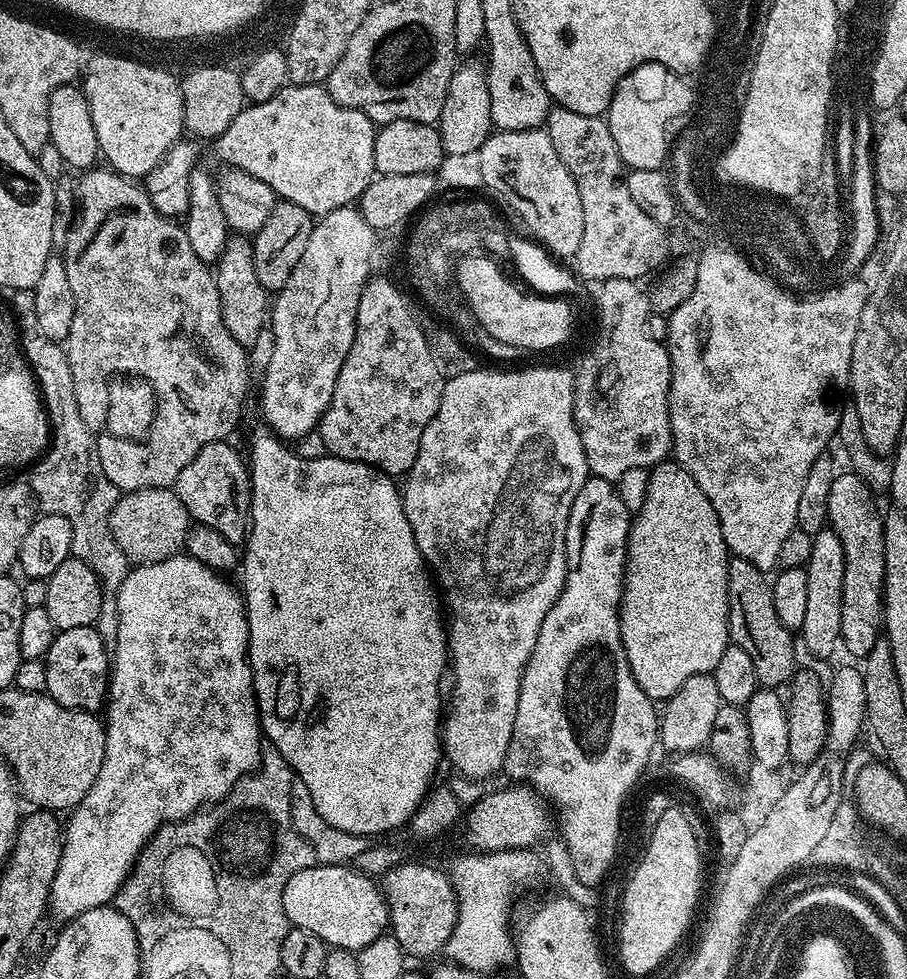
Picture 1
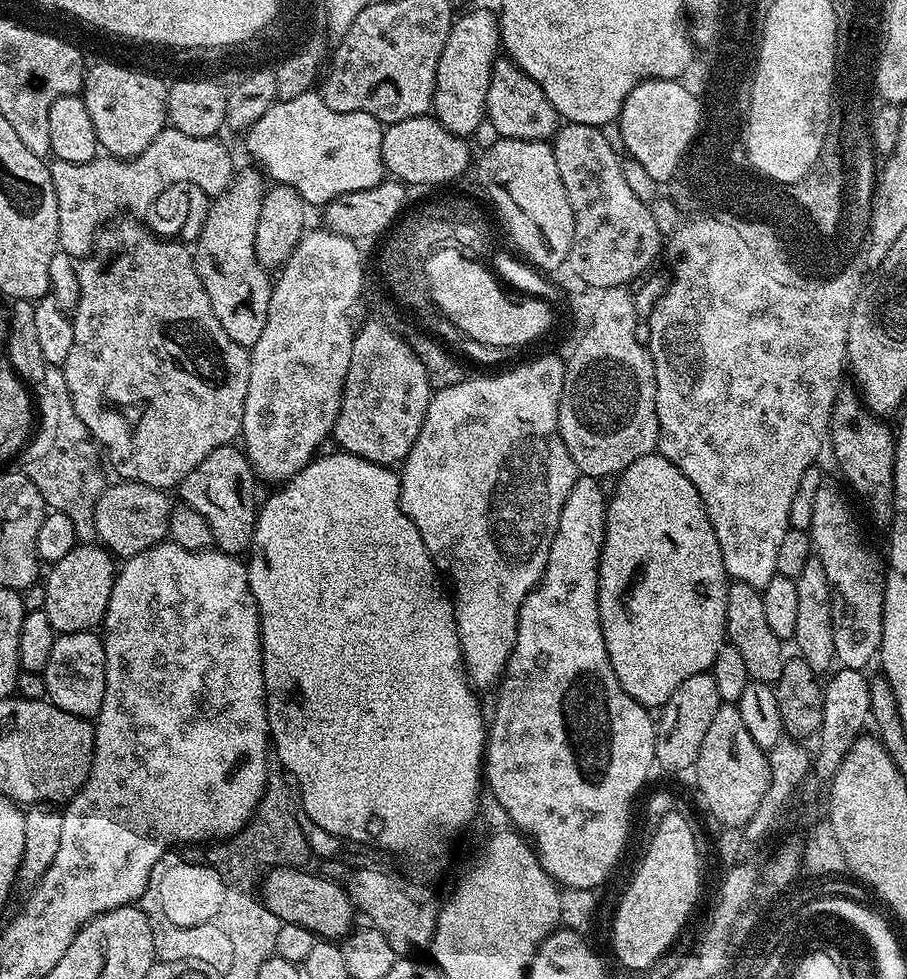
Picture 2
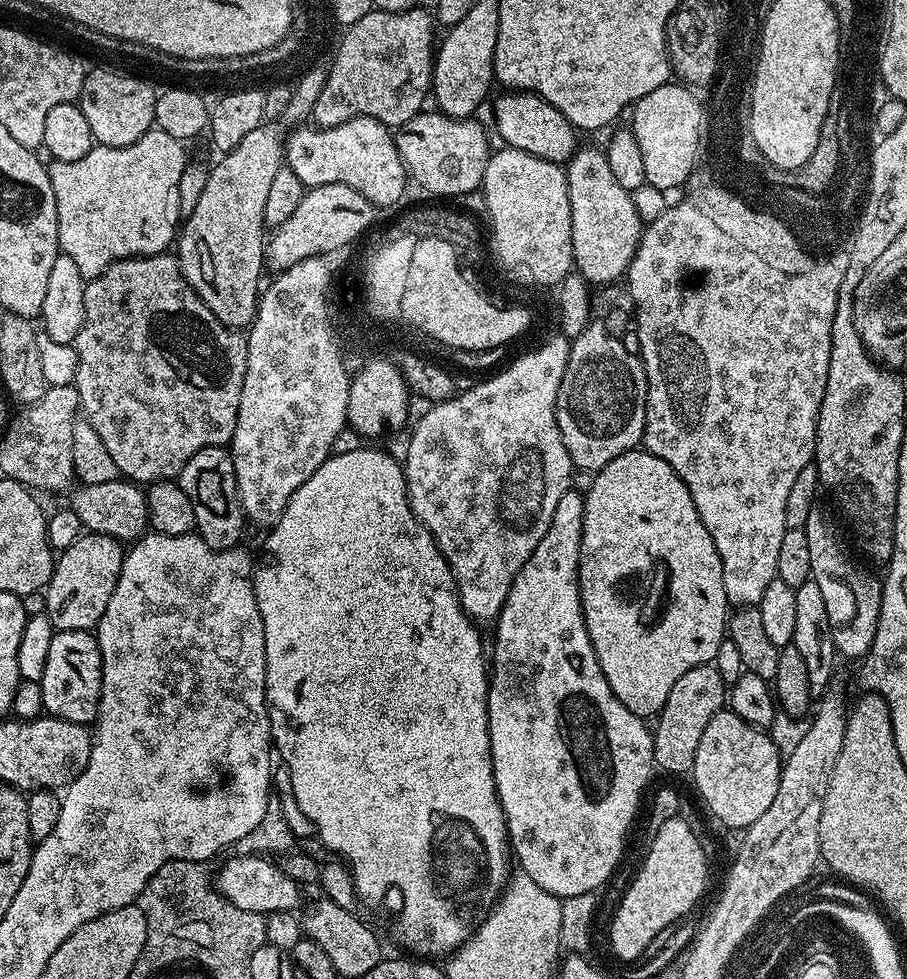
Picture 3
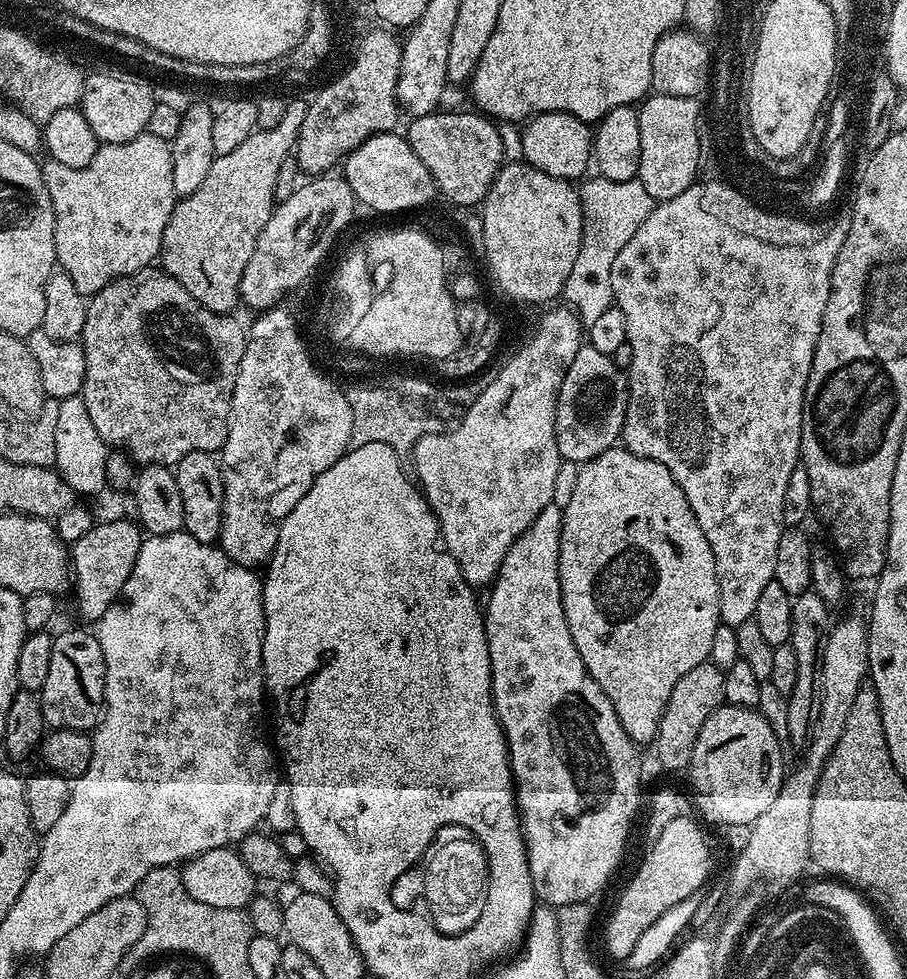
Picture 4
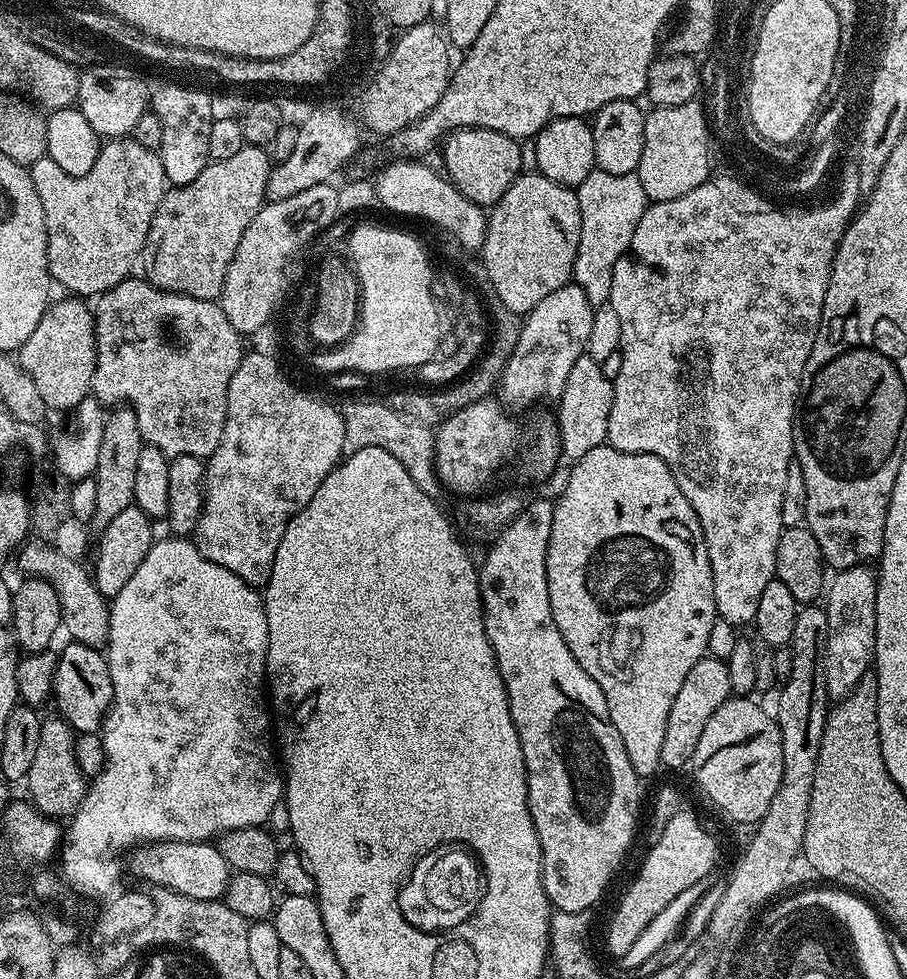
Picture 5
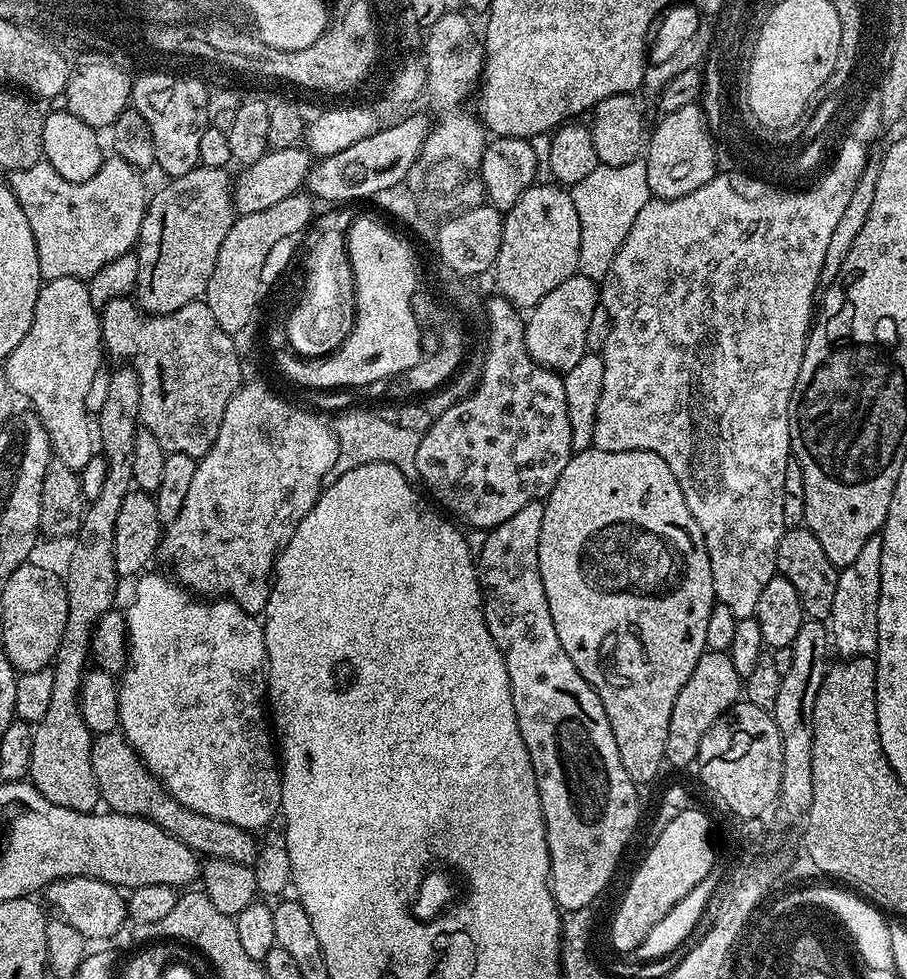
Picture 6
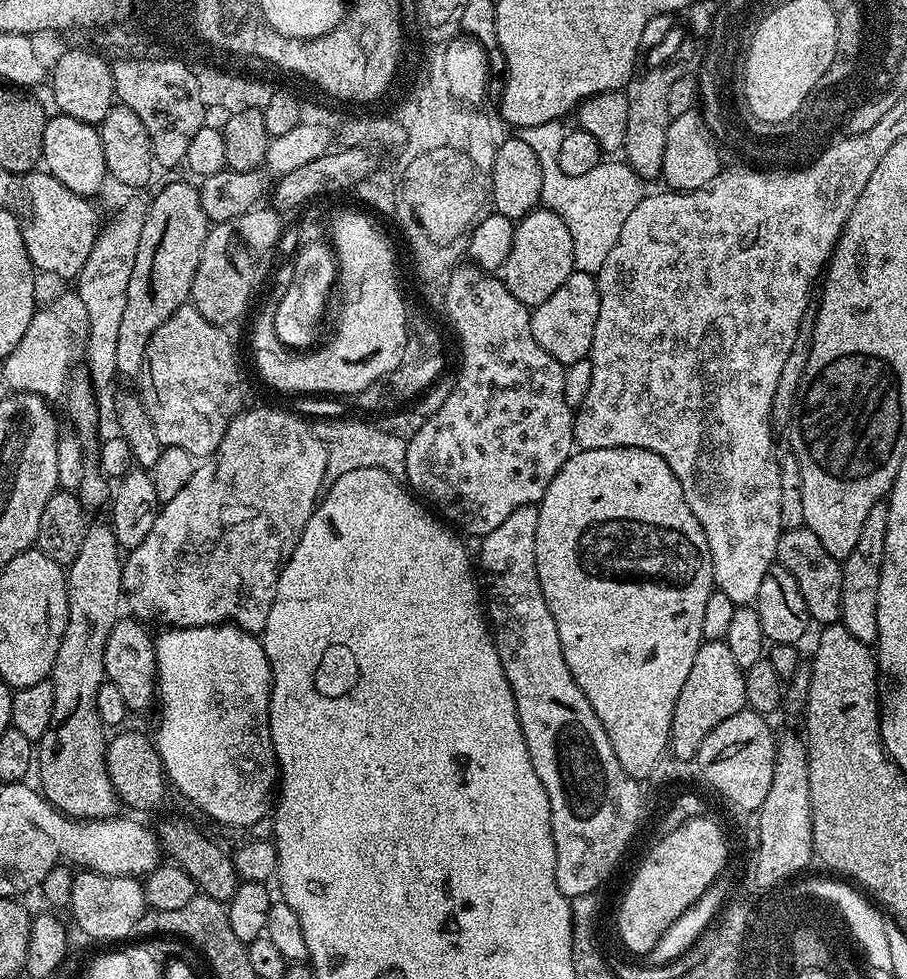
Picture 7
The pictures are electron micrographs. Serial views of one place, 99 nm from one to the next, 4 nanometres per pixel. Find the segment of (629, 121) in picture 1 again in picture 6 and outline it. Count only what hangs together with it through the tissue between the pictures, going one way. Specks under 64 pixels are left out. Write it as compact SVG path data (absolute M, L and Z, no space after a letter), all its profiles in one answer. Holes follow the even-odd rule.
M699 103L682 106L682 110L665 112L659 117L656 129L646 140L646 179L651 195L657 200L673 200L694 194L698 186L706 186L718 174L715 142Z

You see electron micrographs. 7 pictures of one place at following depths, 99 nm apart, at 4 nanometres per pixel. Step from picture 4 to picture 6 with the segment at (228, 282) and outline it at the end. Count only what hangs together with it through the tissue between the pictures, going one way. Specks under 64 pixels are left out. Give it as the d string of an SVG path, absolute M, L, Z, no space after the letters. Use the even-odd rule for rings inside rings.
M205 168L190 170L190 174L169 179L165 188L160 188L148 201L148 209L142 218L140 239L136 241L138 278L134 300L147 315L165 316L174 310L182 310L190 302L201 299L208 289L210 274L214 274L214 262L218 262L218 250L234 219L233 177L228 168Z

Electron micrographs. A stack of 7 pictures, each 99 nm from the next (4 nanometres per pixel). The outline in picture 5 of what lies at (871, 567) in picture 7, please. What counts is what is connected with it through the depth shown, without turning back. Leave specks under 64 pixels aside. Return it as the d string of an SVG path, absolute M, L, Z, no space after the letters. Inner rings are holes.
M868 564L842 568L831 577L826 588L828 637L822 662L829 701L839 702L852 693L854 686L873 667L876 654L876 577Z

